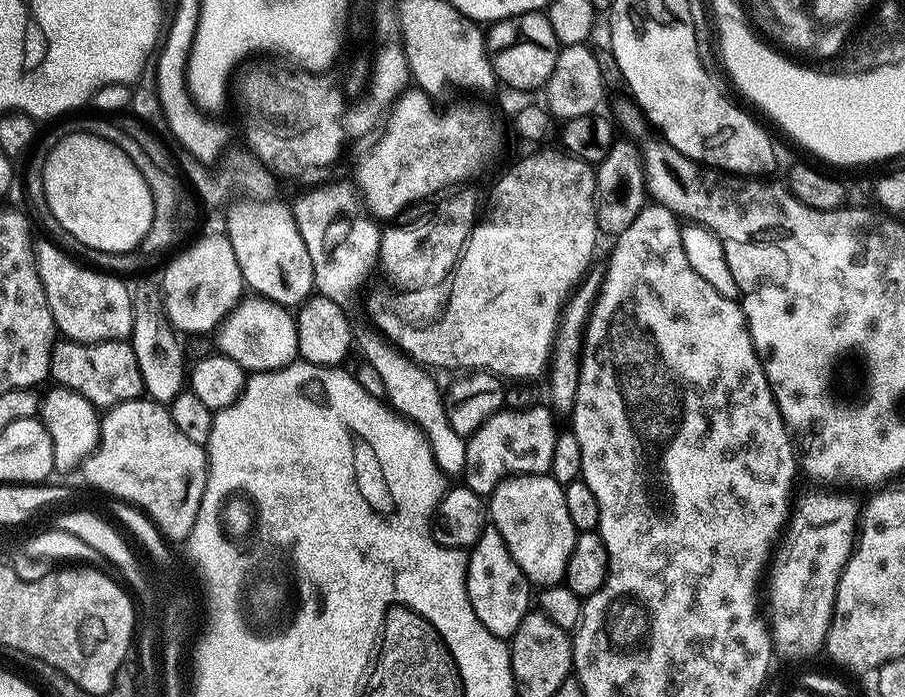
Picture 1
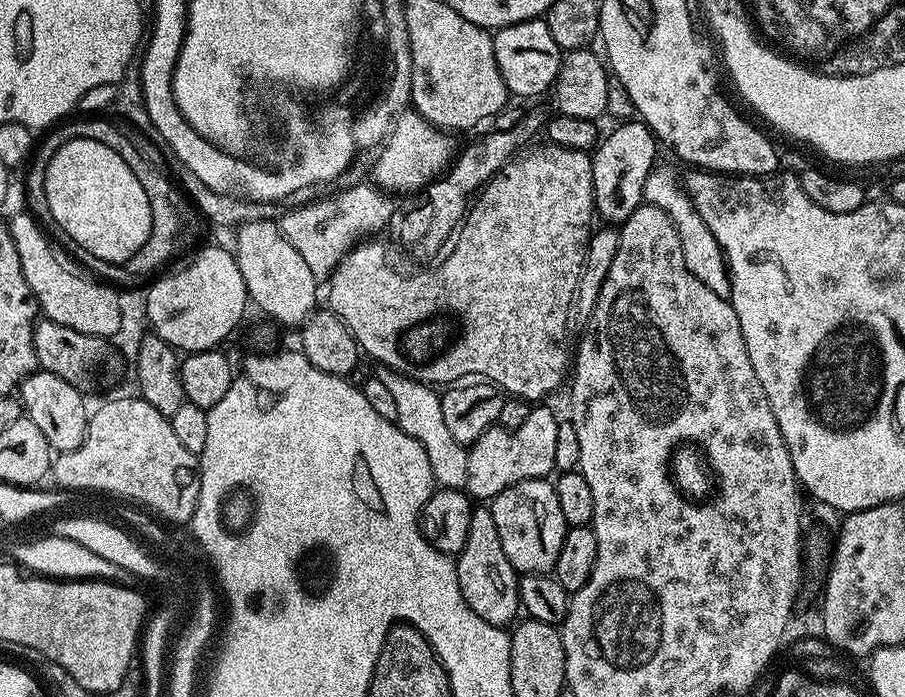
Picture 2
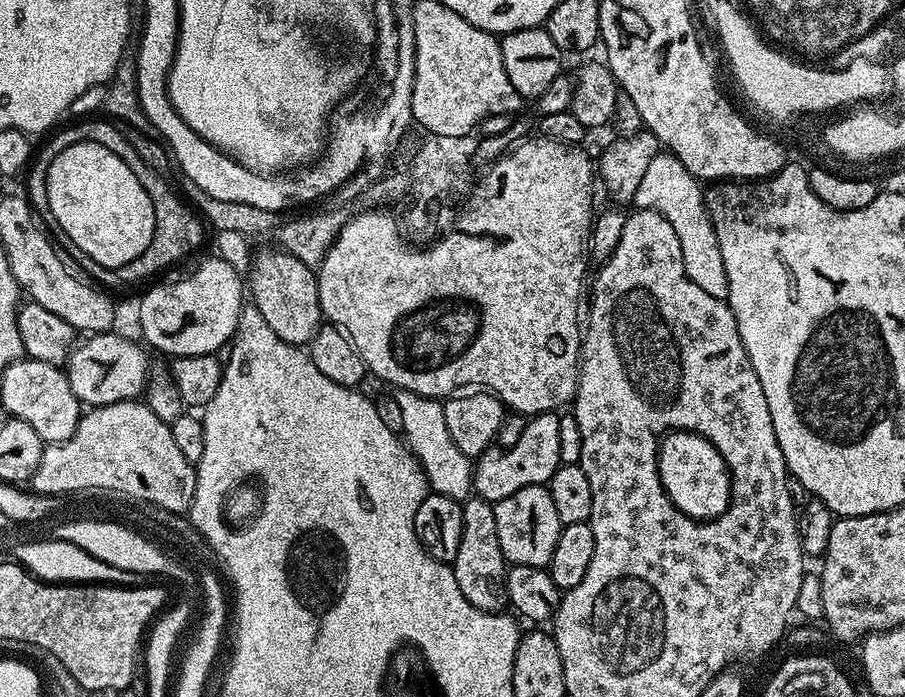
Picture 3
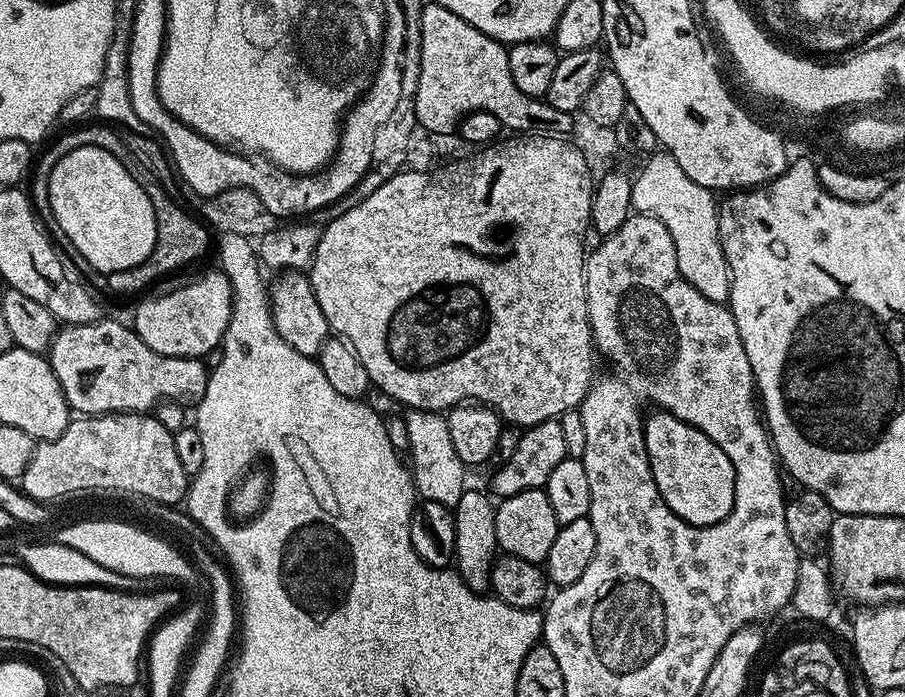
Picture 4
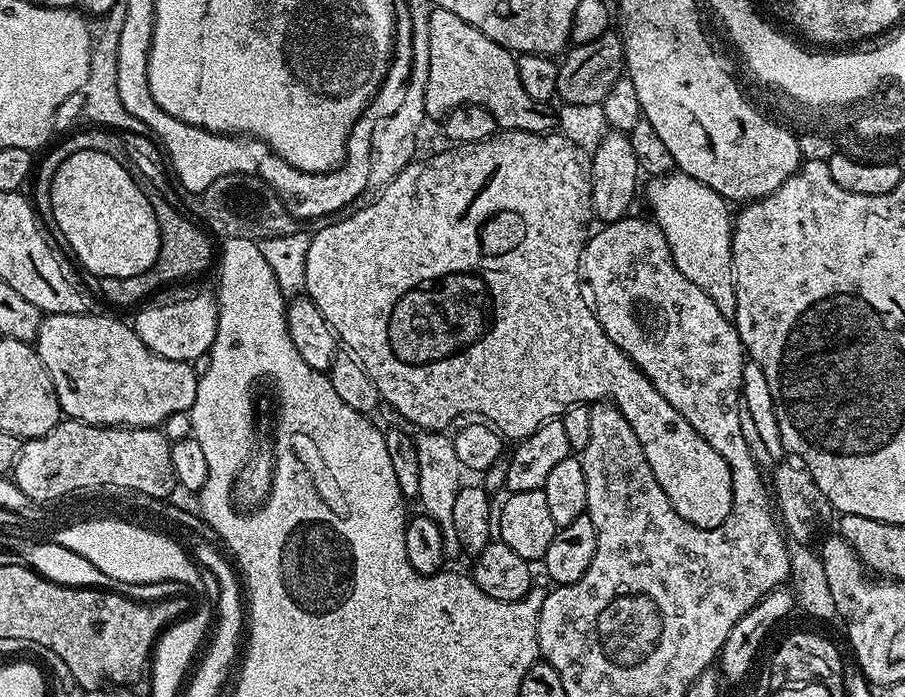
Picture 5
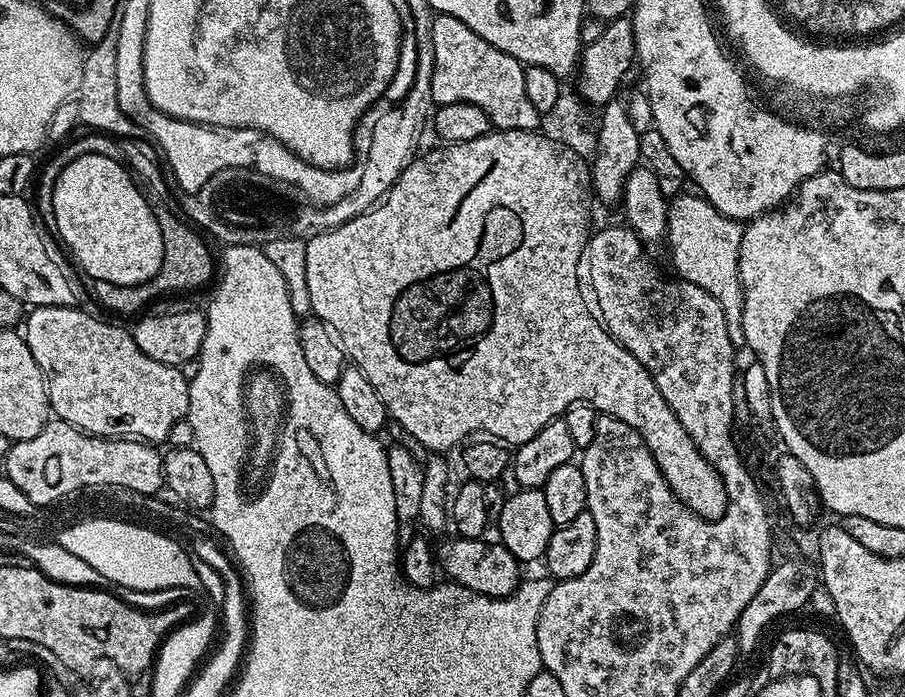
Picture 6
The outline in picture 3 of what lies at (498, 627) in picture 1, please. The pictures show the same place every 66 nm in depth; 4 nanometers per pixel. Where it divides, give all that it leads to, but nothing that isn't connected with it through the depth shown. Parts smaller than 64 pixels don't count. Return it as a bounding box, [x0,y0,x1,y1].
[452,494,506,613]

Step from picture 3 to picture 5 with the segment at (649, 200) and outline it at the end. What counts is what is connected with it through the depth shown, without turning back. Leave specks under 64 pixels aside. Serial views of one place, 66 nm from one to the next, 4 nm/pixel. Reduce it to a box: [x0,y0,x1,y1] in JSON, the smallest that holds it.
[648,170,736,318]

